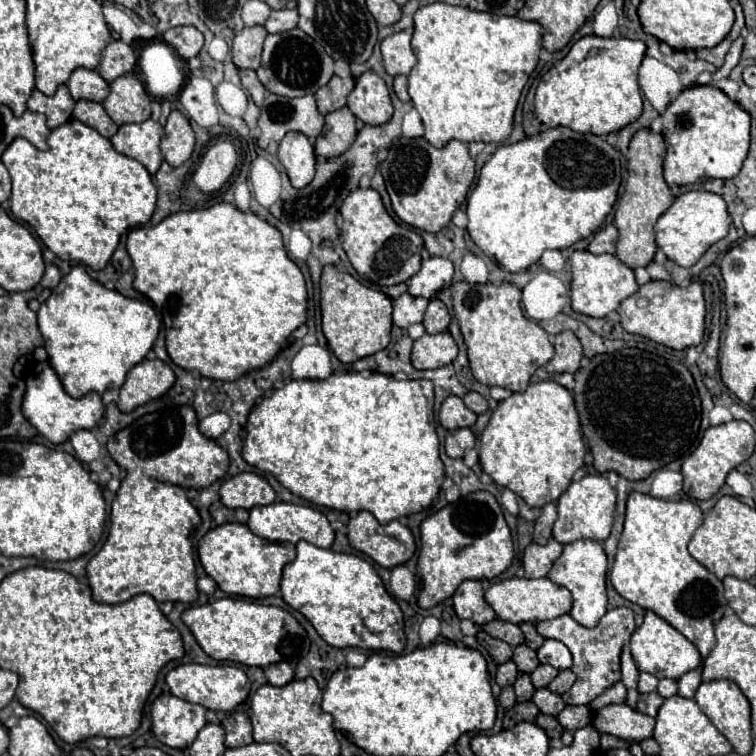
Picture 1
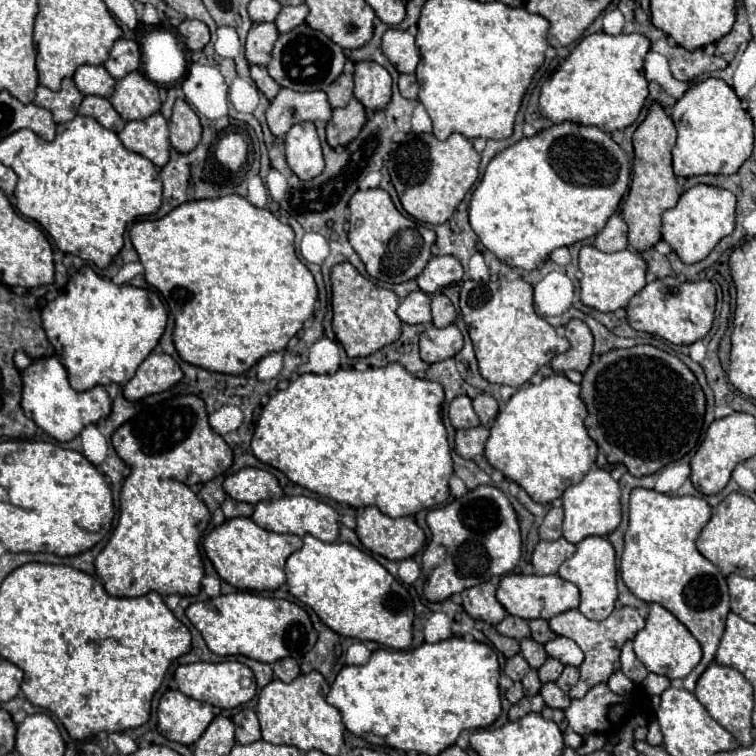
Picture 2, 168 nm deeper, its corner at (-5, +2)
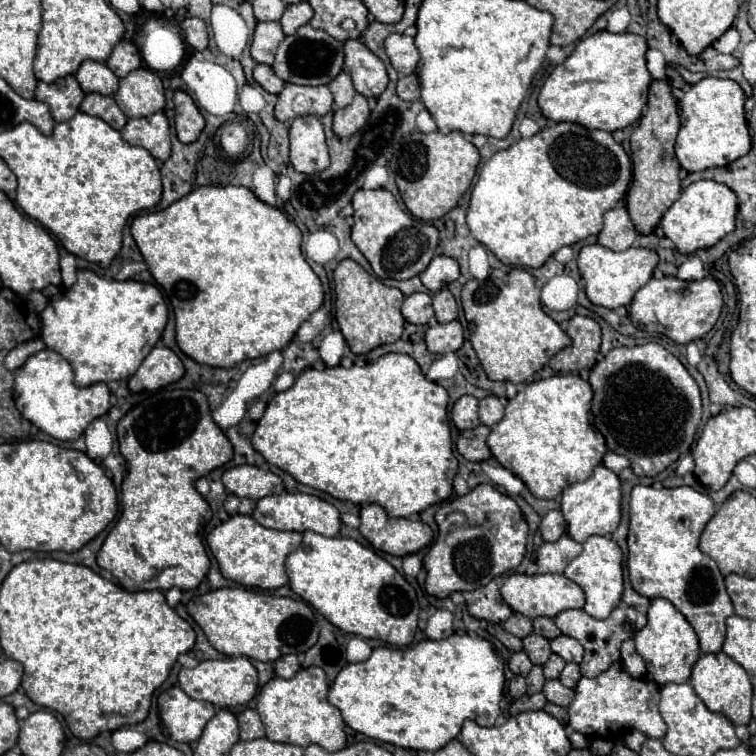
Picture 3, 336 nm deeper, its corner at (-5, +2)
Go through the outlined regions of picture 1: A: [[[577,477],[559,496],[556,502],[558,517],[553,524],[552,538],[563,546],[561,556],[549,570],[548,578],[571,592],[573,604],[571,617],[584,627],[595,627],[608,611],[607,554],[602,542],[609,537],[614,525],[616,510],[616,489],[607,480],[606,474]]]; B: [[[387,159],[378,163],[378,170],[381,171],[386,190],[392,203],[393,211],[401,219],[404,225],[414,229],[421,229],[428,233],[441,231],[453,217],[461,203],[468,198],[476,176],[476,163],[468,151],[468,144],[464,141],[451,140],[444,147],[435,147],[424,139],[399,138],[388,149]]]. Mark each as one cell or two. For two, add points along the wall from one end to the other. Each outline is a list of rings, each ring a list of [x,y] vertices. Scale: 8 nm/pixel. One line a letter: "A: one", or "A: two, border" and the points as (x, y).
A: two, border (601, 542), (590, 538), (580, 538), (564, 545)
B: one

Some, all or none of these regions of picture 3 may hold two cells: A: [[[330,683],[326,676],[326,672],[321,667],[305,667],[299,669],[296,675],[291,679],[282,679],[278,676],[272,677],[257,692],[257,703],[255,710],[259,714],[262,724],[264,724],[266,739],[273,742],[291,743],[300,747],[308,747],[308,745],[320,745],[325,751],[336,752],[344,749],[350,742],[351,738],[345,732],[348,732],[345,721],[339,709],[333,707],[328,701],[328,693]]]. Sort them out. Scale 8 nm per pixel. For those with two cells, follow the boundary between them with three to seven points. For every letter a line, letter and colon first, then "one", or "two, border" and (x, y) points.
A: one

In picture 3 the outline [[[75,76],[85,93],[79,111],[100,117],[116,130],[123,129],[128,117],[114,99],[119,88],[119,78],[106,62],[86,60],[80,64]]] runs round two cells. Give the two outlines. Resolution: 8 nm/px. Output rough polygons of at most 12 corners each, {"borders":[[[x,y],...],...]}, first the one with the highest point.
{"borders":[[[86,60],[75,73],[84,91],[114,96],[119,78],[106,62]],[[85,94],[79,111],[100,117],[116,130],[128,117],[114,96]]]}

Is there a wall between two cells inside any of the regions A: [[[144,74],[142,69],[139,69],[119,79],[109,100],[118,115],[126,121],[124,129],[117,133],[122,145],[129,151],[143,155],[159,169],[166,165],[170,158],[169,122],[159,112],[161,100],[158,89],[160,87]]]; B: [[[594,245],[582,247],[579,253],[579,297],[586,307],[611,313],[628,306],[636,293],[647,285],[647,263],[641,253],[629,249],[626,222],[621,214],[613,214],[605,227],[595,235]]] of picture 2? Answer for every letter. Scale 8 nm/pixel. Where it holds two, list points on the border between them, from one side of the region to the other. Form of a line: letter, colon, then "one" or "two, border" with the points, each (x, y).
A: two, border (158, 112), (145, 118), (128, 120), (126, 122)
B: two, border (593, 246), (603, 252), (614, 252), (628, 248)

